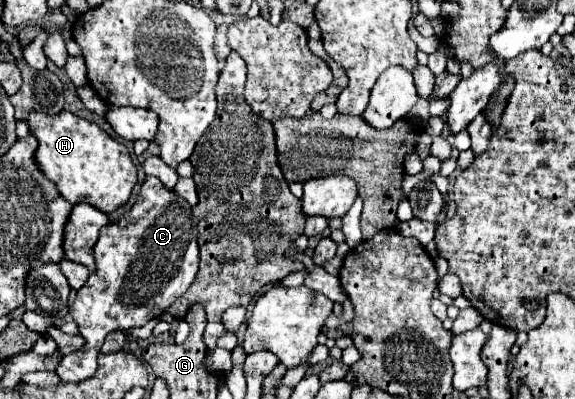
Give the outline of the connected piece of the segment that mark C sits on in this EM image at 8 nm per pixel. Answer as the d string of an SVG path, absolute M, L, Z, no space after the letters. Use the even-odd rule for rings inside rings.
M145 177L135 205L117 221L105 225L95 243L95 271L77 291L73 321L85 337L85 347L61 359L55 373L65 383L79 383L97 371L97 355L107 333L143 327L163 313L193 283L199 269L197 217L175 191L165 189L157 177Z

